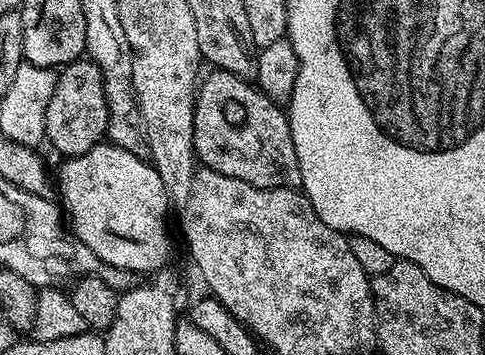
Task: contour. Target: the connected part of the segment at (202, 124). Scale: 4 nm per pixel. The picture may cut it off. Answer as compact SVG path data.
M215 68L201 78L194 99L194 152L197 160L207 169L215 169L224 175L232 175L244 183L252 183L261 189L289 189L302 180L300 163L296 159L296 147L292 143L289 116L283 106L262 94L257 84L228 71Z

